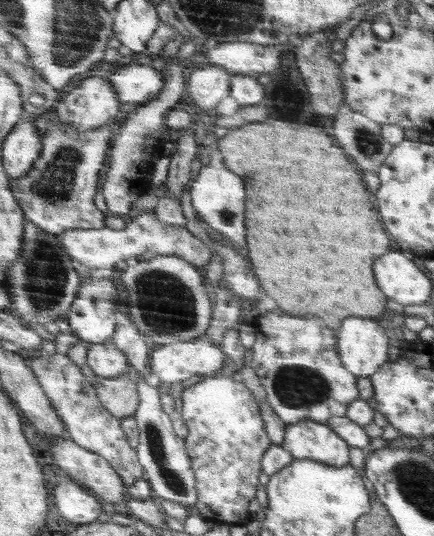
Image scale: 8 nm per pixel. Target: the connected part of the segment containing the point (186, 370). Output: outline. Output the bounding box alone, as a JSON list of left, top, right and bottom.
[150,334,225,386]

